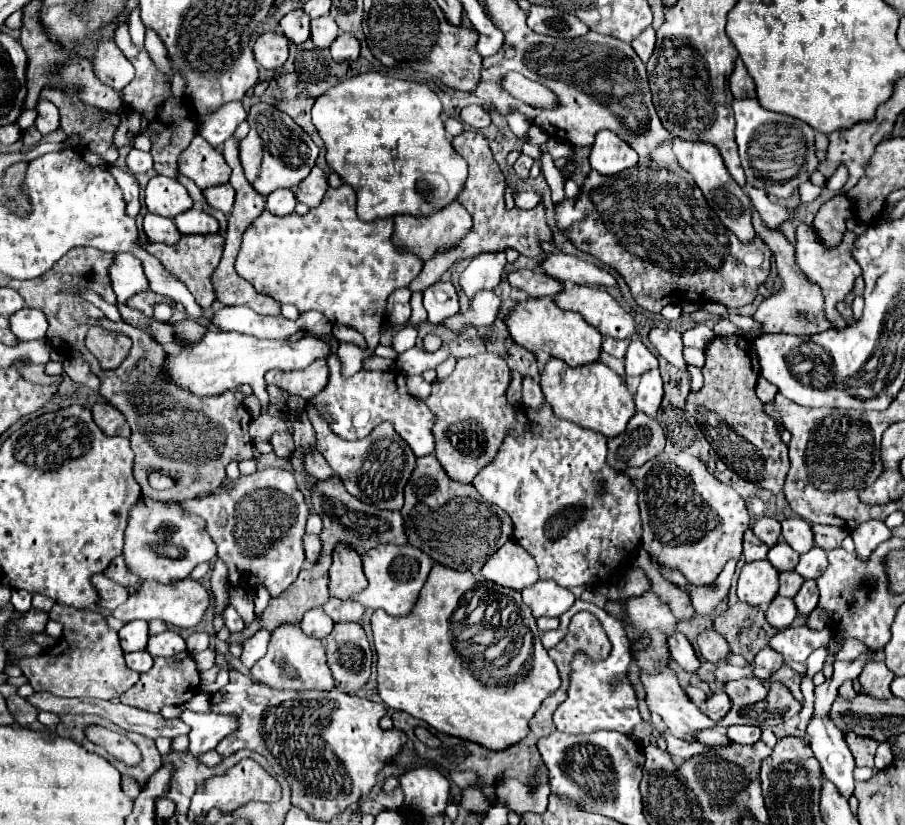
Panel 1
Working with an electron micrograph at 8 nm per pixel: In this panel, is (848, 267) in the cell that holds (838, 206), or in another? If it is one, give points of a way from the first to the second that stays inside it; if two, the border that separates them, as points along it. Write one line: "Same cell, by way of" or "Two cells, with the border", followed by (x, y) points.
Two cells, with the border (813, 224), (814, 228), (818, 231), (819, 239), (829, 247), (836, 247), (840, 244), (847, 229)

